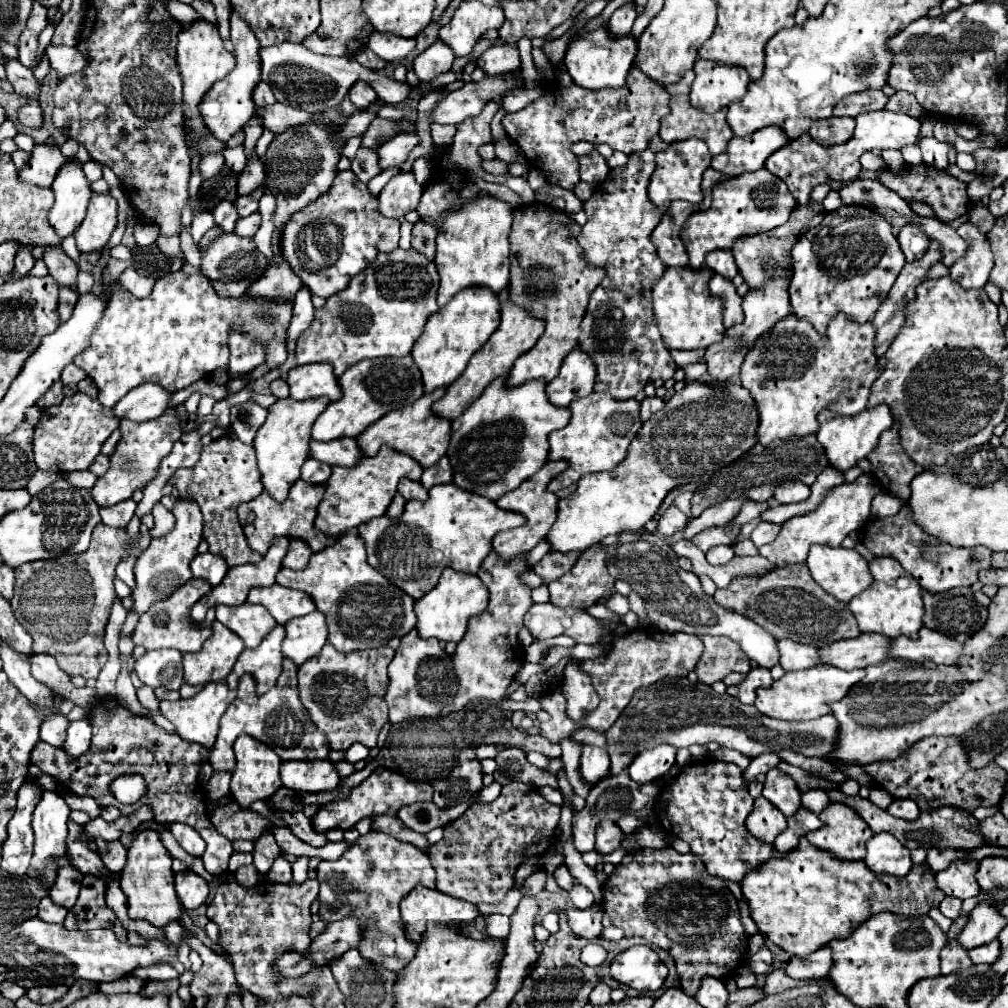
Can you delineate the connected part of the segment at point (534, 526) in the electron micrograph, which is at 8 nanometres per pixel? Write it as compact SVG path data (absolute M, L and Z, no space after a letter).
M547 461L547 463L541 467L541 471L537 471L531 479L527 479L527 483L521 483L515 491L509 491L507 495L503 495L503 499L499 499L497 507L501 507L501 509L505 509L505 511L521 513L521 515L527 519L527 523L525 523L523 527L509 529L509 531L499 533L499 535L493 537L493 551L499 553L501 559L511 561L511 559L515 559L515 557L519 557L519 555L531 551L541 539L545 539L547 531L551 529L551 525L555 523L555 517L557 517L557 495L549 493L549 491L547 491L547 485L549 485L549 481L551 481L555 475L563 473L567 467L569 467L567 461Z

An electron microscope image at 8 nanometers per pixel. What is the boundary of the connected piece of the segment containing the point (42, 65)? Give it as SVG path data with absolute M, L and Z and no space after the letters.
M44 52L41 62L33 70L35 78L37 79L37 81L39 81L39 87L43 86L45 77L47 76L49 71L50 71L49 60L46 55L46 52Z

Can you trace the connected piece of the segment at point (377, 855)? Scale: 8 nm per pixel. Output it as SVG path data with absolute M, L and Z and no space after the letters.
M369 831L337 861L321 861L317 867L317 879L321 883L319 917L325 923L331 923L347 915L355 915L365 927L365 935L359 943L363 959L395 973L413 959L417 945L405 939L399 901L417 885L429 889L435 887L435 869L431 867L427 853L419 851L411 843L397 841L391 835Z

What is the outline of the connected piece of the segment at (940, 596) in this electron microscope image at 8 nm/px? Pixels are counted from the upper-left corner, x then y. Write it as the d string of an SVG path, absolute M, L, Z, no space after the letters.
M969 587L951 589L945 593L923 591L923 603L925 627L943 631L945 635L957 637L959 641L965 641L987 619L987 607L973 599Z

